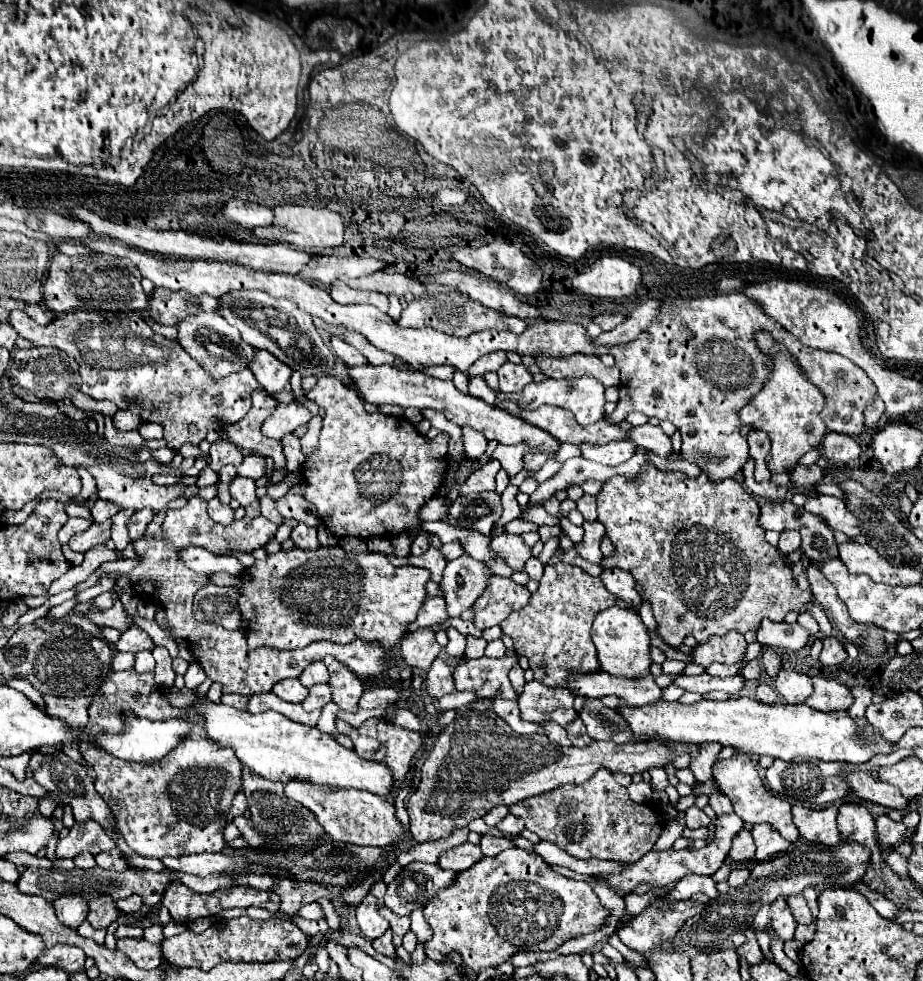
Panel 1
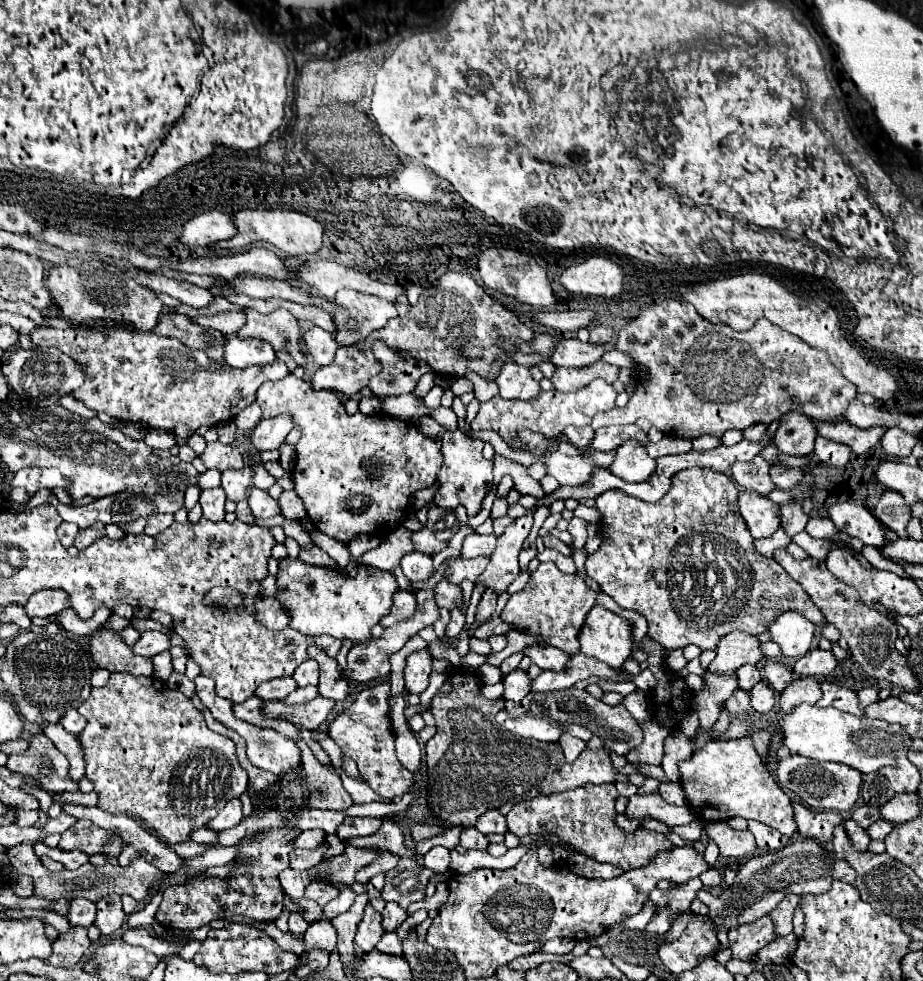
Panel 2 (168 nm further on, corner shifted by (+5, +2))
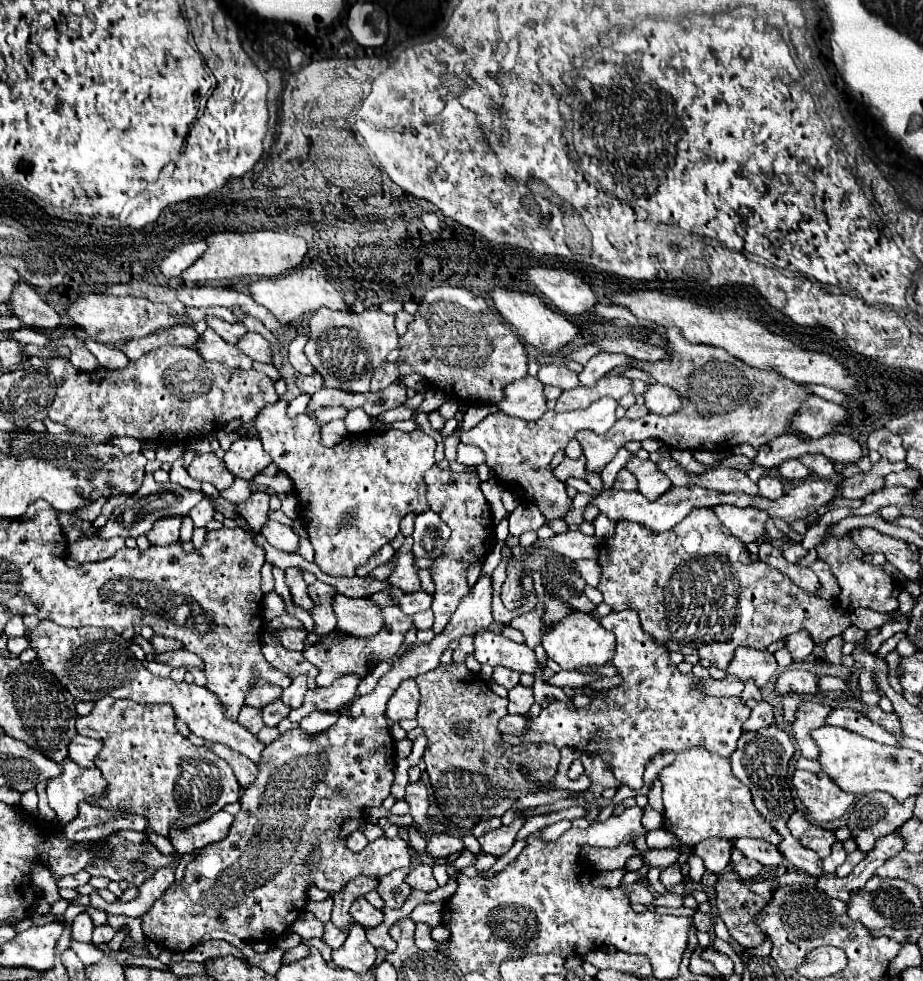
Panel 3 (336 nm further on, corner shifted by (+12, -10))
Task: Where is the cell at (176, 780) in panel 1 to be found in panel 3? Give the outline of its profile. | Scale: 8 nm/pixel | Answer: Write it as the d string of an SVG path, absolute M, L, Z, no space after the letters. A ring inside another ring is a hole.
M104 696L96 702L96 708L90 714L76 718L76 730L82 736L92 736L102 742L94 766L100 768L108 788L98 798L88 796L88 802L110 812L140 814L148 820L148 828L160 836L170 836L172 828L180 830L200 824L224 810L226 804L240 800L240 784L232 768L208 746L194 746L176 730L170 704L138 704L134 700L114 700L112 696Z

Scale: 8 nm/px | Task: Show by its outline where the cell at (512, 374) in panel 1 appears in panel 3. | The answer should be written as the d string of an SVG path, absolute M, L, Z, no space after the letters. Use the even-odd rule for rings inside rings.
M526 376L522 380L510 382L504 388L504 398L496 404L498 410L518 416L526 422L534 422L546 412L546 398L542 394L542 382L534 376Z

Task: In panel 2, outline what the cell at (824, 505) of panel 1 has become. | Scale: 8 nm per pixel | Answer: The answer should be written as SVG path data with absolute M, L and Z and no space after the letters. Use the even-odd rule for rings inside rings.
M835 502L825 504L825 510L829 512L829 518L839 532L847 532L849 536L863 540L865 546L881 548L885 544L885 528L865 506L853 502Z

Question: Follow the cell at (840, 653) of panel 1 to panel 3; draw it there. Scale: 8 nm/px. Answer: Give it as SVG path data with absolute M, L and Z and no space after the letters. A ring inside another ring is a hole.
M788 668L776 680L776 690L780 694L796 692L796 694L816 694L818 692L818 676L810 670Z

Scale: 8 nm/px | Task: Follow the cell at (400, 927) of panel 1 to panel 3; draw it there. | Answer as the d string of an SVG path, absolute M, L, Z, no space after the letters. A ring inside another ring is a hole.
M358 898L358 900L352 904L350 914L352 914L352 918L354 918L360 926L364 926L366 930L368 930L368 928L374 928L374 926L378 926L378 924L384 922L384 912L378 910L378 908L374 908L370 902L366 902L366 898Z

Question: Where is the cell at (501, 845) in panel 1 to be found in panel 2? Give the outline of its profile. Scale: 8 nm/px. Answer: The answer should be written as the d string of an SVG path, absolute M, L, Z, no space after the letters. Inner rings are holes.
M469 826L469 828L463 828L461 830L461 836L459 836L459 846L463 846L465 850L487 850L487 838L485 834L481 834L475 826Z

